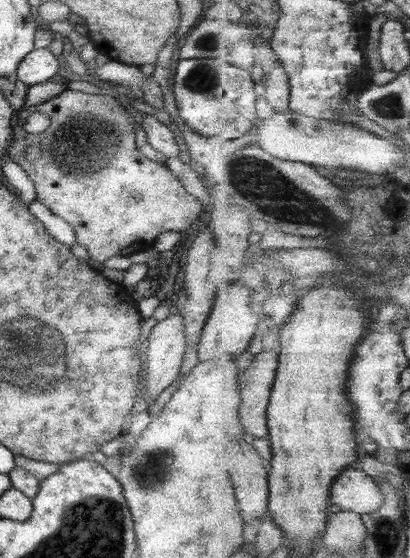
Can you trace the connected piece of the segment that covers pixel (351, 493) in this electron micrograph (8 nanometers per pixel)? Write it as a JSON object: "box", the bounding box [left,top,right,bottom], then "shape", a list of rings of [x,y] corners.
{"box":[331,467,385,516],"shape":[[[350,467],[335,478],[331,499],[341,510],[363,516],[376,512],[384,504],[385,496],[381,490],[377,478],[368,476],[360,468]]]}

